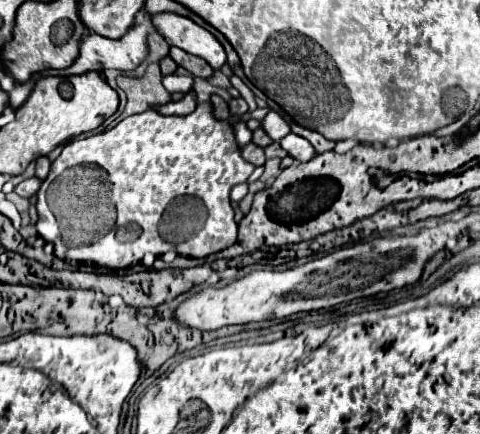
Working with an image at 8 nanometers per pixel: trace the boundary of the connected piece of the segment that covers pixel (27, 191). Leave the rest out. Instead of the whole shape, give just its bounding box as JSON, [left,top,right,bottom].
[16,177,40,197]

